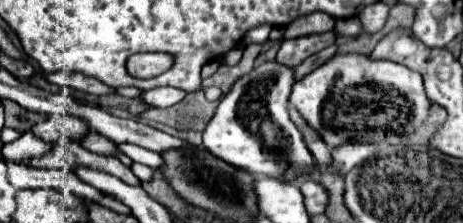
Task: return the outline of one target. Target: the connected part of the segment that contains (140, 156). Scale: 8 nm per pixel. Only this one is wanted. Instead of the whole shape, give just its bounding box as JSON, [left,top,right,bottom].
[119,143,163,169]

